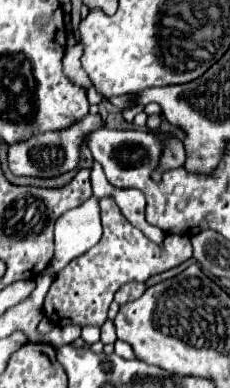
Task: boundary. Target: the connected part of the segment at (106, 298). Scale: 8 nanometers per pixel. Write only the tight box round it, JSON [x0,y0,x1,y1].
[45,198,191,326]

